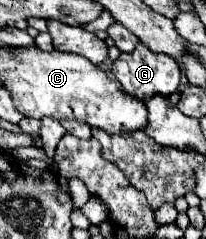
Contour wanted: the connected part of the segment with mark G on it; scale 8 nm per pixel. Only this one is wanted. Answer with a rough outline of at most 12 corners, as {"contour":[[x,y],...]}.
{"contour":[[141,42],[113,74],[137,98],[169,96],[181,68]]}

